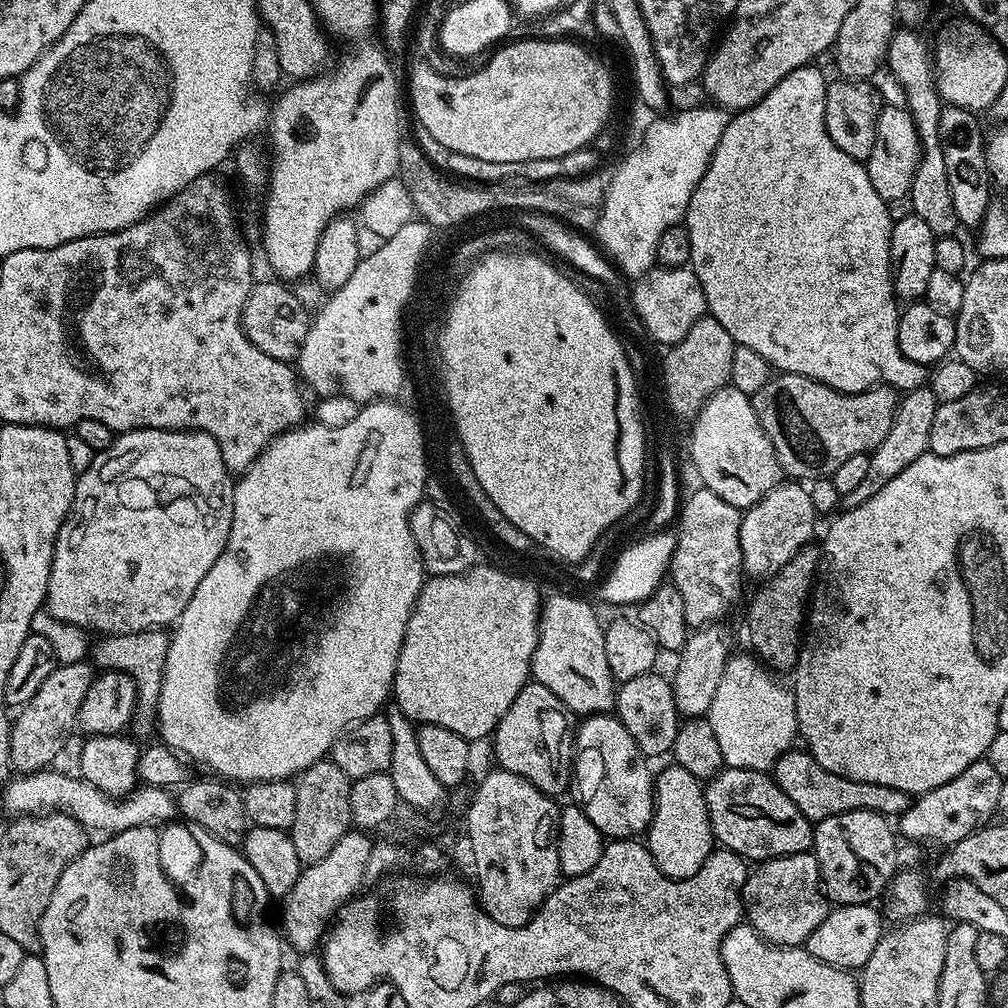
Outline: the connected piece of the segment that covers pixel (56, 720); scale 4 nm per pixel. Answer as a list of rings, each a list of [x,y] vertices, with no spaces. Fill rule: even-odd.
[[[87,659],[73,664],[57,664],[50,678],[38,686],[38,694],[23,704],[17,711],[20,713],[15,713],[10,734],[10,758],[17,773],[39,772],[55,765],[52,763],[63,750],[68,735],[77,731],[78,710],[82,698],[86,698],[86,690],[90,690],[93,675],[93,665]]]

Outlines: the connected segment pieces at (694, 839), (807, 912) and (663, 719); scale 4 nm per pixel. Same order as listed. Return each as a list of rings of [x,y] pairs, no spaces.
[[[675,762],[669,763],[669,768],[655,773],[656,805],[652,807],[652,820],[648,823],[646,847],[660,873],[672,880],[685,880],[698,874],[712,853],[714,837],[710,814],[706,810],[704,789],[705,785],[698,777]]]
[[[811,851],[757,863],[748,873],[742,899],[746,923],[768,943],[782,944],[786,948],[803,945],[830,910],[820,867]]]
[[[653,670],[646,674],[638,674],[638,678],[630,678],[623,681],[616,690],[614,715],[617,720],[622,722],[622,726],[626,726],[630,738],[634,738],[634,742],[640,747],[640,751],[648,758],[660,756],[663,752],[666,752],[666,754],[672,752],[672,747],[675,744],[675,736],[678,734],[682,723],[682,717],[674,702],[672,681],[667,675],[659,676],[658,673],[659,671]]]

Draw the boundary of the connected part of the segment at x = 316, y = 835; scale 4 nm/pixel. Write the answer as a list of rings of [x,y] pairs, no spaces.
[[[325,758],[301,772],[295,777],[294,783],[296,805],[290,835],[301,865],[307,866],[322,862],[322,858],[326,858],[326,854],[338,846],[338,838],[342,838],[353,827],[350,806],[353,781],[330,758]]]

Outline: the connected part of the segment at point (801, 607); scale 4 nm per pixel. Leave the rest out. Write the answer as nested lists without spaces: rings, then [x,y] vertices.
[[[816,546],[800,548],[798,554],[794,554],[794,558],[790,558],[790,562],[786,562],[786,566],[782,566],[782,570],[778,570],[775,576],[765,583],[768,584],[765,588],[757,590],[756,597],[753,598],[752,605],[748,608],[748,636],[752,639],[753,648],[751,651],[769,669],[775,670],[777,673],[784,672],[787,668],[788,671],[795,669],[796,659],[800,657],[800,645],[806,631],[806,609],[809,607],[812,589],[816,583],[820,553],[821,549]]]

